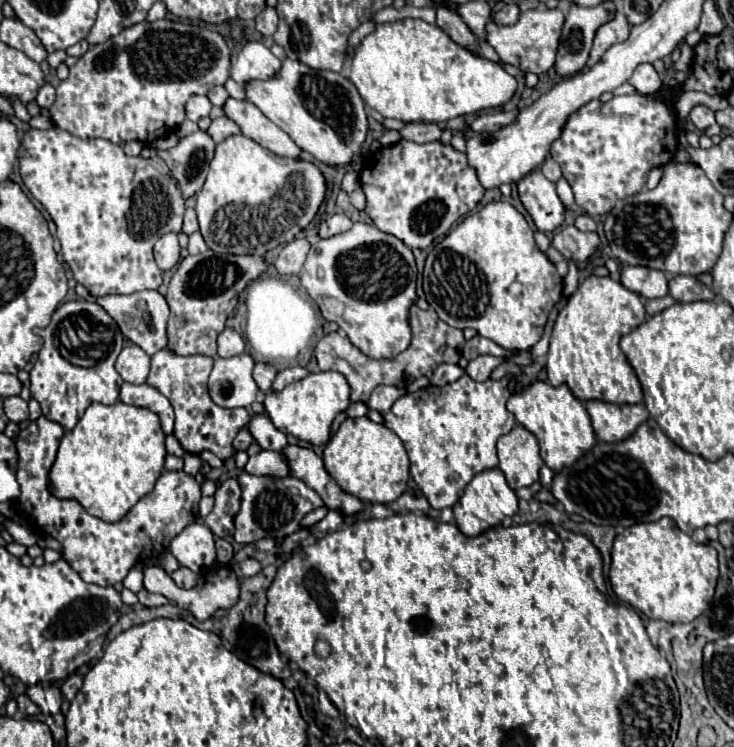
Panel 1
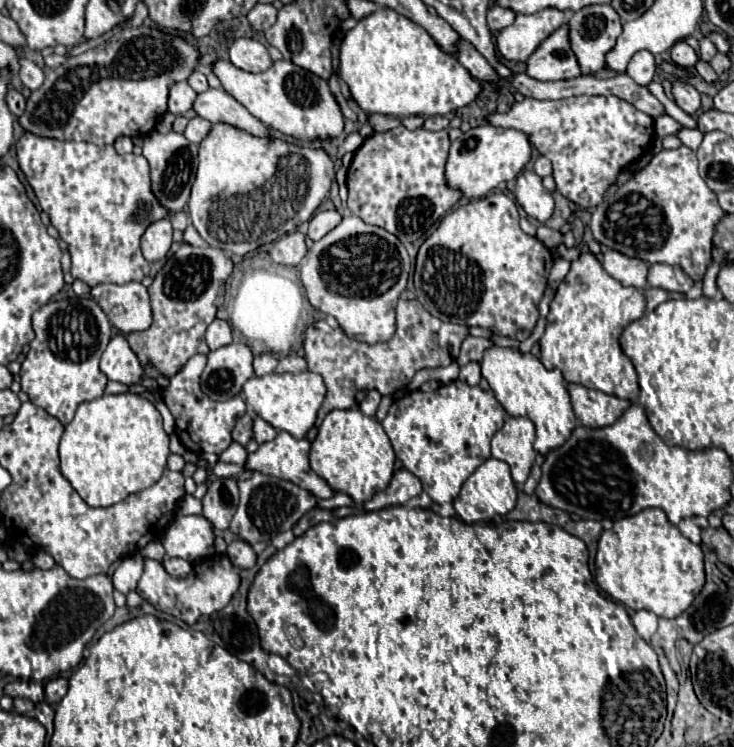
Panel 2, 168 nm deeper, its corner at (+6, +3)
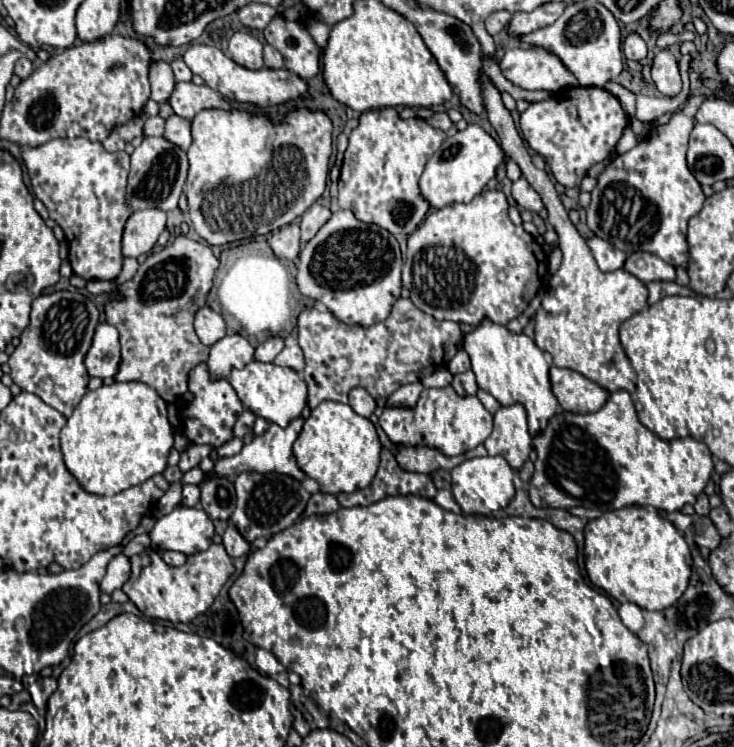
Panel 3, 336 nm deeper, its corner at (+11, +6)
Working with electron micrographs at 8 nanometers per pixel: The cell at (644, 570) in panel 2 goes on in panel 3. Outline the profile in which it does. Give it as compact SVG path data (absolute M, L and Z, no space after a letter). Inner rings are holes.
M626 506L604 512L584 528L586 572L590 582L610 598L634 602L644 610L664 610L686 590L692 556L684 536L660 512L648 506Z

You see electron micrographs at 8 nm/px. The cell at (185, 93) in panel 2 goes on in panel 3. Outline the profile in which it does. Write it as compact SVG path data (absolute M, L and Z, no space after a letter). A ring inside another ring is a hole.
M162 60L150 62L148 80L150 80L150 86L152 86L150 98L156 100L158 104L168 102L168 98L170 98L170 94L172 94L172 90L174 90L174 82L176 82L170 64L166 64L166 62L162 62Z

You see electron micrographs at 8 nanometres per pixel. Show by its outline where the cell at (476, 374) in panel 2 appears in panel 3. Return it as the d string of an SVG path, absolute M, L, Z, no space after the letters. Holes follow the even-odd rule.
M468 370L468 372L456 374L454 380L452 380L452 388L454 388L456 394L460 394L460 396L476 396L476 392L478 392L478 384L476 384L474 372Z

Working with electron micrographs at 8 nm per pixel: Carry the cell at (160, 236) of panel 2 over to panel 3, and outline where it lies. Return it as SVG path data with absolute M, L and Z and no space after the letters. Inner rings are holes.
M158 208L138 210L130 214L122 234L122 254L134 258L138 258L140 254L148 254L164 228L166 228L166 212Z

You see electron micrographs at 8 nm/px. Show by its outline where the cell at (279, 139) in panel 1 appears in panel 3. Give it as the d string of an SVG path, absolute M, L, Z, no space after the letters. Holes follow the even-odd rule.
M176 82L168 104L172 106L174 114L186 120L192 120L200 110L206 108L224 108L230 110L232 106L212 88L208 88L206 84L196 86L192 82Z

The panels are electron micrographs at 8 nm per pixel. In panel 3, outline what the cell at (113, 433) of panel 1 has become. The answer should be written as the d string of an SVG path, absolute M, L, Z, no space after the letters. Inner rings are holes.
M114 382L84 394L60 434L66 468L84 490L112 496L164 472L174 446L168 404L144 382Z

